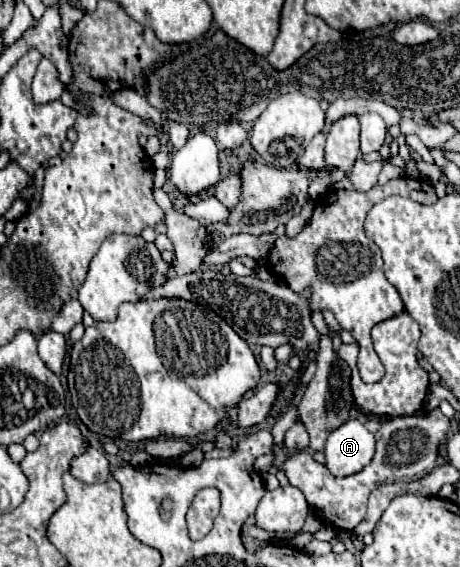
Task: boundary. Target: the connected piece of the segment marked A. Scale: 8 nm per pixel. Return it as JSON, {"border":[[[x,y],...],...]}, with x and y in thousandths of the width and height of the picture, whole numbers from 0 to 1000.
{"border":[[[761,739],[717,764],[709,778],[709,824],[726,841],[787,831],[813,806],[813,767],[778,743]]]}

